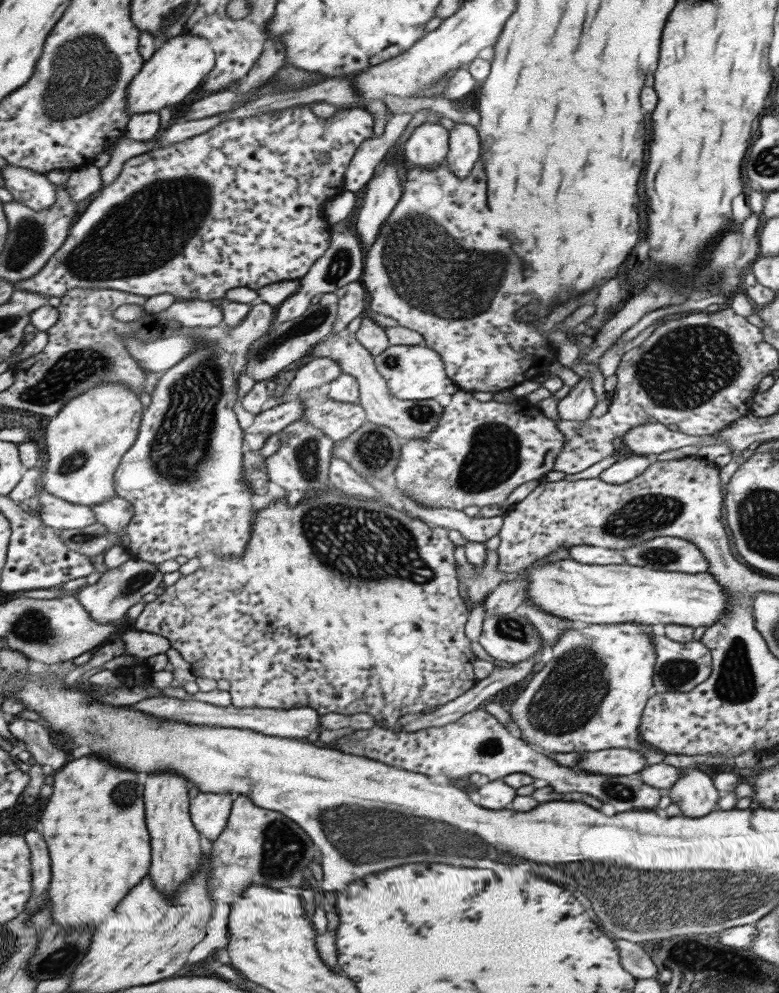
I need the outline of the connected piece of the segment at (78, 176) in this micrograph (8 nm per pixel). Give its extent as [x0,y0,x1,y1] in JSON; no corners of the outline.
[64,162,104,204]

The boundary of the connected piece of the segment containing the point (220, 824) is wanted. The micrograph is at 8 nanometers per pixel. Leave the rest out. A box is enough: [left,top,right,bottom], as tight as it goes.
[189,792,234,840]

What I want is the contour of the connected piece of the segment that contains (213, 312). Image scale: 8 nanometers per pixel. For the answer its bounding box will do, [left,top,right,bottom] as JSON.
[152,300,222,328]

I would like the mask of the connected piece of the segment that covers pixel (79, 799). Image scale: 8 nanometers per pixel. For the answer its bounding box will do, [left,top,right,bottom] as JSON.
[39,755,150,932]

